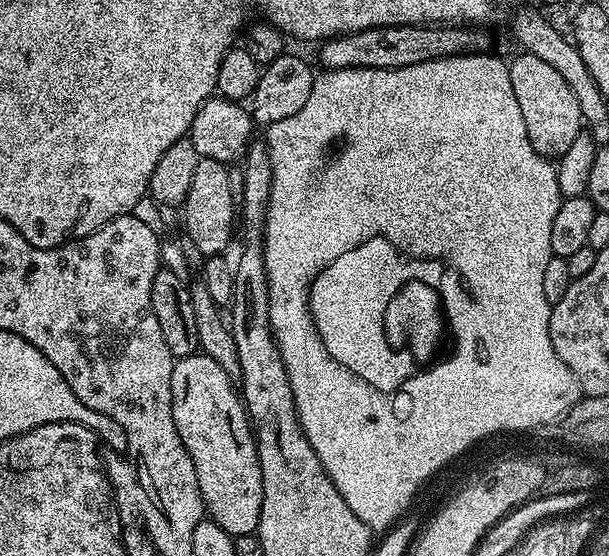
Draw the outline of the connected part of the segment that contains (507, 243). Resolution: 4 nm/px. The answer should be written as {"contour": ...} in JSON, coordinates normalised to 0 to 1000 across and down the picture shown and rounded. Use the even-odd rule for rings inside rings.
{"contour":[[[796,94],[796,95],[759,95],[759,97],[757,97],[757,101],[754,101],[754,103],[726,103],[726,104],[724,104],[724,106],[711,106],[711,108],[709,108],[709,110],[700,110],[700,112],[698,112],[698,113],[685,113],[685,115],[683,115],[683,117],[673,117],[673,119],[672,119],[672,121],[658,121],[658,122],[657,122],[657,124],[565,124],[565,126],[562,126],[562,128],[530,128],[530,129],[525,129],[525,131],[524,131],[524,133],[522,133],[522,137],[519,137],[519,140],[517,140],[517,147],[516,147],[516,149],[514,149],[514,164],[507,164],[507,178],[501,178],[501,192],[494,192],[494,200],[488,200],[488,207],[475,207],[475,214],[461,214],[461,216],[460,216],[460,218],[456,218],[456,219],[455,219],[455,221],[448,221],[448,223],[447,223],[447,225],[440,225],[440,227],[437,227],[437,232],[435,232],[435,239],[438,239],[438,241],[435,241],[435,252],[437,252],[437,257],[438,257],[438,270],[440,270],[440,272],[442,272],[442,286],[443,286],[443,288],[445,288],[445,291],[447,291],[447,293],[448,293],[448,336],[447,336],[447,338],[445,338],[445,349],[443,349],[443,351],[442,351],[442,379],[440,379],[440,381],[438,381],[438,399],[437,399],[437,401],[435,401],[435,430],[433,430],[433,432],[432,432],[432,457],[433,457],[433,459],[435,459],[435,487],[437,487],[437,489],[438,489],[438,514],[440,514],[440,516],[442,516],[442,574],[443,574],[443,576],[445,576],[445,604],[447,604],[447,606],[450,606],[450,608],[452,608],[452,622],[455,622],[455,624],[456,624],[456,628],[458,628],[458,635],[460,635],[460,637],[461,637],[461,640],[463,640],[463,642],[465,642],[465,651],[466,651],[466,653],[468,653],[468,667],[470,667],[470,669],[471,669],[471,673],[473,673],[473,674],[475,674],[475,689],[476,689],[476,691],[478,691],[478,701],[479,701],[479,703],[481,703],[481,710],[483,710],[483,712],[484,712],[484,736],[486,736],[486,739],[488,739],[488,741],[489,741],[489,743],[491,743],[491,761],[493,761],[493,764],[496,764],[496,768],[498,768],[498,782],[499,782],[499,786],[502,786],[502,790],[504,790],[504,795],[506,795],[506,797],[507,797],[507,799],[511,799],[511,802],[512,802],[512,804],[514,804],[514,811],[516,811],[516,813],[517,813],[517,817],[519,817],[519,818],[521,818],[521,820],[524,820],[524,831],[527,831],[527,833],[529,833],[529,835],[530,835],[530,845],[534,845],[534,849],[535,849],[535,851],[537,851],[537,853],[539,853],[539,854],[542,854],[542,858],[544,858],[544,865],[545,865],[545,867],[547,867],[547,869],[548,869],[548,871],[550,871],[550,874],[552,874],[552,876],[553,876],[553,883],[555,883],[555,885],[557,885],[557,888],[560,888],[560,890],[562,890],[562,894],[563,894],[563,896],[565,896],[565,897],[567,897],[567,905],[568,905],[568,906],[570,906],[570,908],[571,908],[571,912],[573,912],[573,914],[576,914],[576,915],[578,915],[578,919],[581,919],[581,923],[583,923],[583,924],[586,924],[586,928],[588,928],[588,930],[591,930],[591,932],[593,932],[593,935],[596,935],[596,937],[606,937],[606,939],[609,939],[609,941],[631,941],[631,939],[635,939],[635,937],[637,937],[637,932],[640,932],[640,930],[647,930],[647,926],[649,926],[649,921],[650,921],[650,917],[655,917],[655,914],[657,914],[657,910],[662,910],[662,908],[663,908],[663,903],[667,903],[667,901],[668,901],[668,896],[670,896],[670,888],[673,888],[673,887],[675,887],[675,883],[677,883],[677,878],[678,878],[678,876],[680,876],[680,874],[681,874],[681,871],[683,871],[683,867],[686,867],[686,865],[688,865],[688,863],[691,863],[691,862],[693,862],[693,858],[696,858],[696,856],[698,856],[698,854],[700,854],[700,853],[704,853],[704,851],[708,851],[708,847],[709,847],[709,844],[714,844],[714,840],[716,840],[716,838],[718,838],[718,836],[722,836],[722,831],[726,831],[726,829],[729,829],[729,826],[732,826],[732,824],[737,824],[737,822],[741,822],[741,817],[745,817],[745,815],[749,815],[749,809],[757,809],[757,808],[760,808],[760,804],[762,804],[762,800],[767,800],[767,797],[768,797],[768,795],[773,795],[773,793],[775,793],[775,788],[778,788],[778,786],[787,786],[787,782],[788,782],[788,781],[791,781],[791,779],[800,779],[800,777],[801,777],[801,773],[813,773],[813,772],[821,772],[821,770],[823,770],[823,768],[824,768],[824,766],[862,766],[862,764],[874,764],[874,761],[877,761],[877,759],[885,759],[885,757],[892,757],[892,754],[893,754],[893,752],[897,752],[897,750],[905,750],[905,745],[911,745],[911,741],[913,741],[913,737],[915,737],[915,730],[916,730],[916,728],[918,728],[918,727],[920,727],[920,723],[923,723],[923,721],[928,721],[928,719],[931,719],[931,705],[933,705],[933,703],[934,703],[934,700],[936,700],[936,698],[938,698],[938,692],[936,692],[936,689],[934,689],[934,676],[933,676],[933,671],[931,671],[931,665],[928,665],[928,662],[924,662],[924,655],[923,655],[923,653],[921,653],[921,646],[920,646],[920,644],[918,644],[918,640],[916,640],[916,638],[915,638],[915,631],[908,631],[908,617],[906,617],[906,615],[905,615],[905,612],[903,612],[903,610],[901,610],[901,574],[903,574],[903,572],[905,572],[905,550],[906,550],[906,549],[903,549],[903,545],[900,545],[900,543],[898,543],[898,540],[897,540],[897,538],[895,538],[895,522],[892,522],[892,520],[890,520],[890,518],[888,518],[888,500],[890,500],[890,498],[892,498],[892,496],[895,496],[895,473],[901,473],[901,466],[903,466],[903,464],[905,464],[905,462],[906,462],[906,459],[908,459],[908,457],[906,457],[906,451],[905,451],[905,446],[903,446],[903,444],[901,444],[901,421],[903,421],[903,419],[905,419],[905,417],[906,417],[906,415],[908,415],[908,394],[910,394],[910,390],[913,390],[913,388],[915,388],[915,379],[916,379],[916,378],[918,378],[918,365],[920,365],[920,360],[921,360],[921,356],[920,356],[920,353],[918,353],[918,338],[916,338],[916,336],[915,336],[915,315],[913,315],[913,313],[911,313],[911,297],[910,297],[910,295],[906,295],[906,291],[905,291],[905,290],[903,290],[903,288],[900,288],[900,284],[895,284],[895,282],[890,282],[890,281],[888,281],[888,279],[887,279],[887,277],[885,277],[885,275],[883,275],[883,273],[882,273],[882,272],[875,272],[875,257],[869,257],[869,250],[867,250],[867,248],[865,248],[865,245],[864,245],[864,243],[862,243],[862,212],[859,212],[859,209],[856,209],[856,191],[854,191],[854,189],[851,189],[851,185],[849,185],[849,171],[842,171],[842,149],[841,149],[841,146],[839,146],[839,144],[837,144],[837,142],[836,142],[836,128],[837,128],[837,126],[839,126],[839,121],[837,121],[837,115],[834,115],[834,112],[833,112],[833,110],[831,110],[831,108],[828,108],[828,110],[824,110],[824,106],[823,106],[823,104],[819,104],[819,103],[806,103],[806,101],[808,101],[808,97],[806,97],[806,95],[805,95],[805,94]],[[509,513],[511,513],[511,556],[509,556],[509,552],[507,552],[507,550],[504,550],[504,518],[507,518],[507,516],[509,516]],[[635,621],[649,621],[649,635],[642,635],[642,628],[640,628],[640,624],[639,624],[639,622],[635,622]]]}

